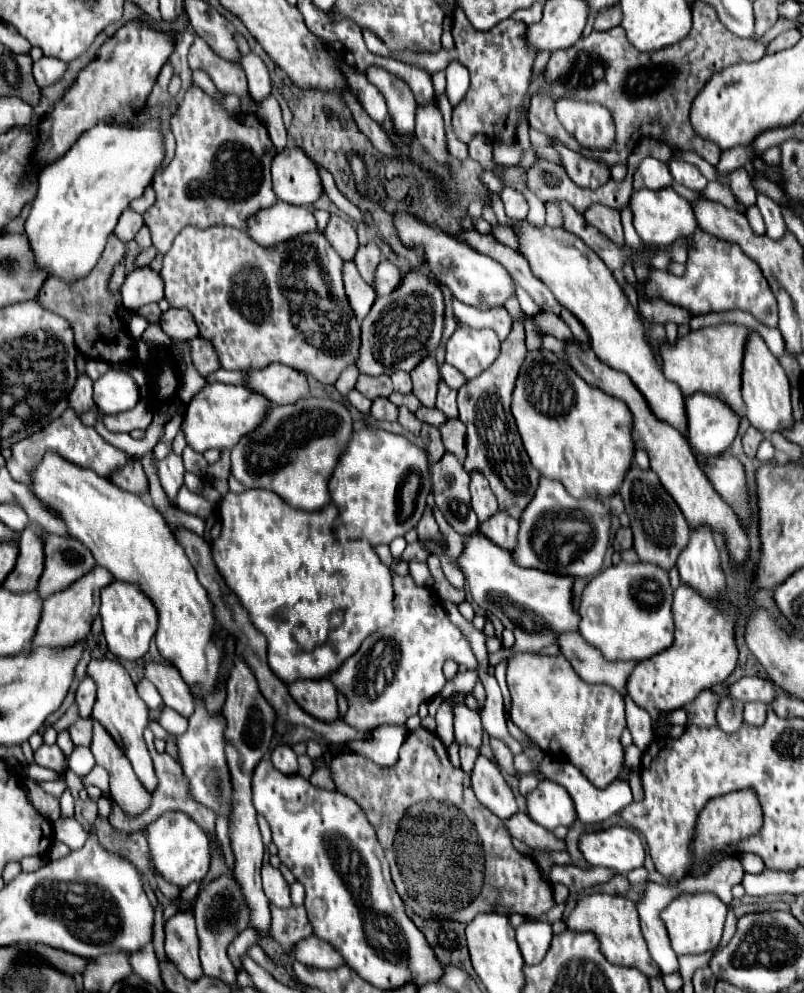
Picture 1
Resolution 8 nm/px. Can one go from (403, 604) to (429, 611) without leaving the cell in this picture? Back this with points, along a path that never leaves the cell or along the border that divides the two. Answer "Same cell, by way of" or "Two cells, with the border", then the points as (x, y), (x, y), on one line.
Same cell, by way of (404, 612)

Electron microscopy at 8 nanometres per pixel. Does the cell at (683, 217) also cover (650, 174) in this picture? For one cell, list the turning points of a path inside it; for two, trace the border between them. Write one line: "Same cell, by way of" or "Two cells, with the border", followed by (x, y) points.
Two cells, with the border (633, 190), (643, 188), (658, 190), (666, 187), (671, 187)

